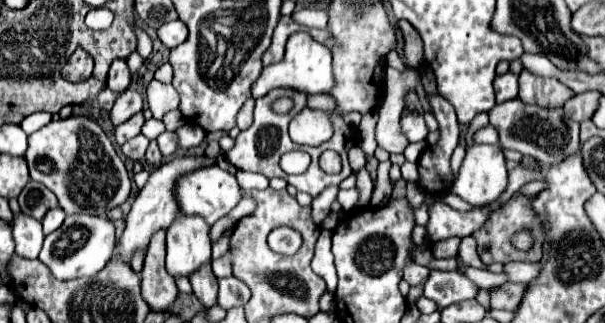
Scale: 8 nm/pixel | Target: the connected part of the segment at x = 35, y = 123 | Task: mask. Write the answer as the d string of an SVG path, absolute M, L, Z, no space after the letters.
M36 112L27 116L20 125L25 133L30 135L31 133L39 130L43 125L49 123L51 119L52 114L48 112Z

